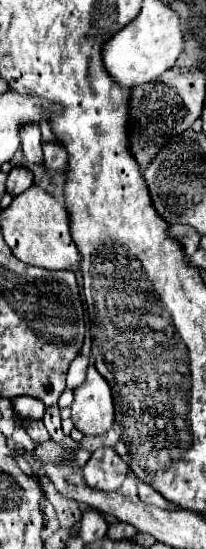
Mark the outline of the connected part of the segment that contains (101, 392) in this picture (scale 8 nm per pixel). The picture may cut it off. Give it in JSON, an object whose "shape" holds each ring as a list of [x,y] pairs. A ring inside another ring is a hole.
{"shape":[[[90,365],[86,371],[86,381],[74,389],[72,423],[78,431],[98,435],[110,429],[114,423],[114,403],[108,383],[98,375],[96,367]]]}

